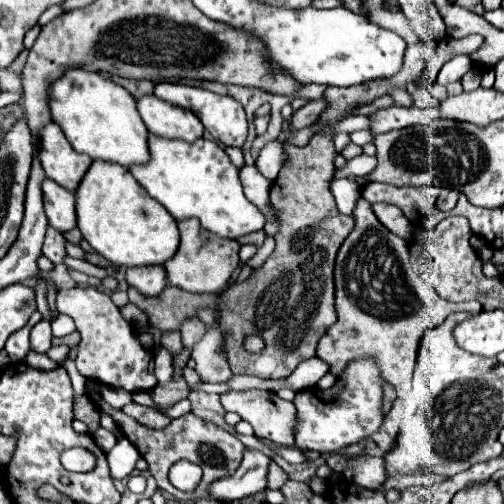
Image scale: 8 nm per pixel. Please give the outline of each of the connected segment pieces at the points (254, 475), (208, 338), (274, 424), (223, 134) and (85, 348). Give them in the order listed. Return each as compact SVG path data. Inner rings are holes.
M246 448L240 468L230 476L216 480L210 486L210 494L218 500L238 500L266 488L270 458L262 452Z
M214 324L212 330L206 332L206 336L192 350L192 358L196 360L194 370L200 374L204 382L224 384L234 376L224 354L220 352L220 344L222 344L222 334L218 330L218 324Z
M228 390L224 394L220 394L220 402L224 406L226 412L236 412L240 414L242 420L250 422L254 428L256 436L268 438L280 446L286 448L294 448L294 434L292 434L292 426L294 426L294 404L288 400L282 400L278 394L268 392L268 390Z
M158 82L154 86L154 96L158 96L160 100L164 102L170 102L174 106L180 106L180 108L188 108L192 110L200 122L204 124L204 128L216 138L220 140L224 146L236 146L240 148L248 136L248 120L246 120L246 112L244 112L244 106L230 98L230 96L222 96L222 94L214 94L206 88L194 88L194 86L188 86L188 84L180 84L180 82Z
M76 286L70 290L60 290L56 294L56 308L62 314L74 318L76 328L82 336L76 354L76 368L82 376L96 378L98 382L114 388L124 388L128 392L152 390L156 386L154 376L154 354L148 352L134 336L132 324L128 324L116 304L108 294L92 286Z

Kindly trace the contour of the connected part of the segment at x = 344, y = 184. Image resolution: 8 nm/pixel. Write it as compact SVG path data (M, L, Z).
M332 178L330 180L330 192L334 194L336 198L336 204L338 204L338 210L342 214L352 214L354 206L356 206L356 200L360 198L360 186L354 184L352 180L338 180L338 178Z

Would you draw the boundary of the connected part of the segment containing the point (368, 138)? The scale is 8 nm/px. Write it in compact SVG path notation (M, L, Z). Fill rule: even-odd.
M358 130L358 132L352 132L350 134L350 140L358 146L366 146L366 144L372 144L374 142L374 134L370 130Z

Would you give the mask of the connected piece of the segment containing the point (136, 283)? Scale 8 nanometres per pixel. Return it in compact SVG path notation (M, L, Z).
M128 268L126 282L142 296L154 298L166 288L166 272L164 268Z

